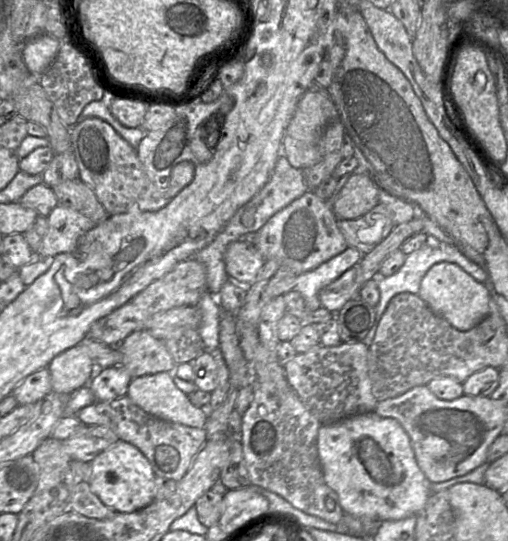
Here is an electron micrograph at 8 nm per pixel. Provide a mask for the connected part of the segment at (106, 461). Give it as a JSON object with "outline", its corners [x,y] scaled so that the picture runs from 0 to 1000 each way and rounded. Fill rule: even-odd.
{"outline":[[[232,813],[177,854],[177,906],[230,948],[276,943],[305,924],[305,876],[291,848],[256,819]]]}

